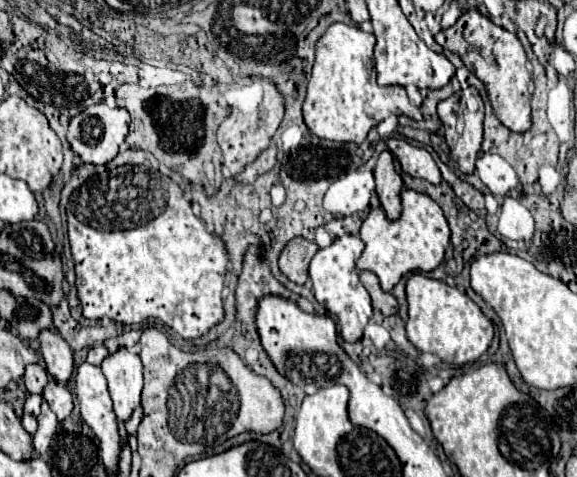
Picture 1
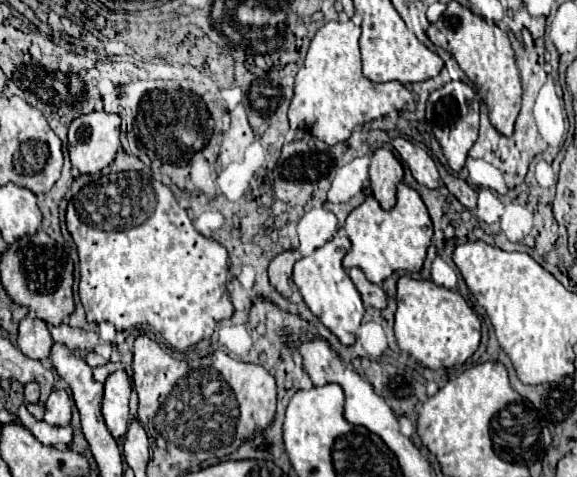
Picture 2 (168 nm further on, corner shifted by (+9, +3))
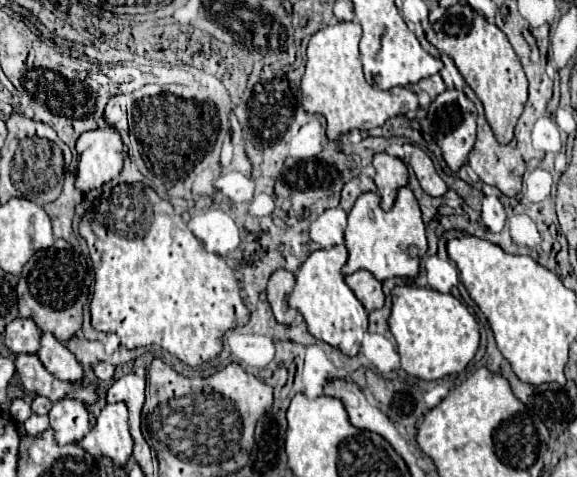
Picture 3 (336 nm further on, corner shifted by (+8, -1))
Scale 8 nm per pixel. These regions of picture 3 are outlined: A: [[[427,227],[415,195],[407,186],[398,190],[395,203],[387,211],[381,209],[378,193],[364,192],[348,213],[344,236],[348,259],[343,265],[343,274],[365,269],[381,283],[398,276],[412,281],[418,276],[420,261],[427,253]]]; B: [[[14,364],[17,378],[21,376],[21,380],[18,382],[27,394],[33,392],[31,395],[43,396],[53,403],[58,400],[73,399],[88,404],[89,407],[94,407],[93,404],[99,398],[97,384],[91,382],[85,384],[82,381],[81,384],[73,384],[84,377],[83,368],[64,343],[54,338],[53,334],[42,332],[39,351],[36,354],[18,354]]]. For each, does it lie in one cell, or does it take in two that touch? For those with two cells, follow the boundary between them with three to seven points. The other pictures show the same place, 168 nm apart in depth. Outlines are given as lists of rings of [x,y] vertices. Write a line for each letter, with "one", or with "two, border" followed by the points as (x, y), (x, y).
A: one
B: two, border (36, 354), (40, 363), (57, 378), (72, 382)

